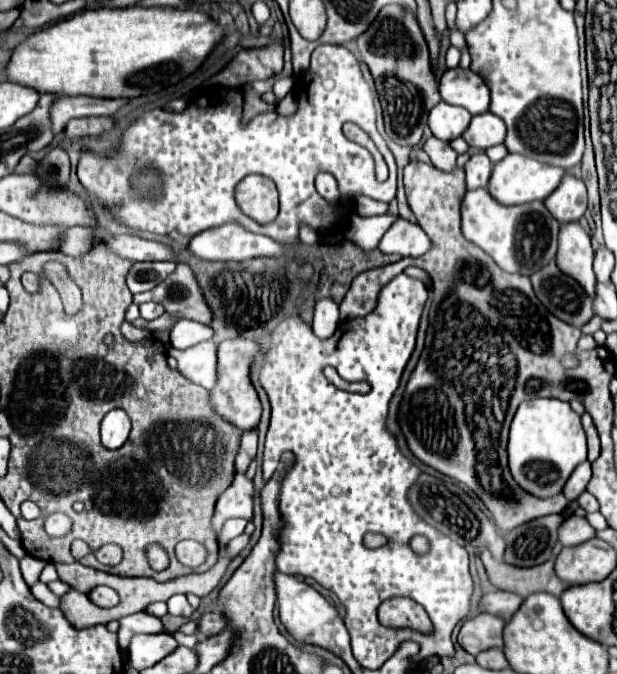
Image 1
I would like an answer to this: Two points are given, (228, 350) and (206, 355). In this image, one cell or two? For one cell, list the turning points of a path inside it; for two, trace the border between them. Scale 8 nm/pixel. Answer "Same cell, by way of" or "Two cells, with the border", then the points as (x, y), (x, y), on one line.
Two cells, with the border (208, 390), (211, 390), (215, 386), (215, 383), (218, 379), (218, 372), (216, 372), (218, 344)

